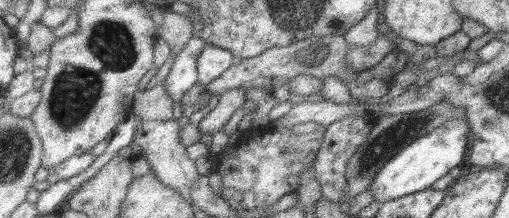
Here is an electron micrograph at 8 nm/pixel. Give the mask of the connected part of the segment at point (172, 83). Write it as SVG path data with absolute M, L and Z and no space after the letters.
M192 37L164 80L168 95L174 102L181 102L186 93L199 81L198 60L202 50L206 48L207 40L202 37Z

